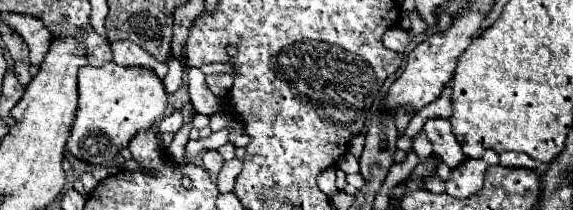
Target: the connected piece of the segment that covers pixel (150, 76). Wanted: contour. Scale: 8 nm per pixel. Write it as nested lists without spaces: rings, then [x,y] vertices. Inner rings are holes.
[[[108,61],[108,65],[102,67],[80,67],[78,69],[78,111],[76,121],[72,125],[72,133],[68,137],[66,149],[76,155],[78,159],[84,159],[94,165],[110,165],[110,161],[120,153],[120,149],[128,147],[130,139],[160,119],[168,107],[168,93],[164,93],[164,83],[152,69],[124,69],[116,65],[116,61]]]

